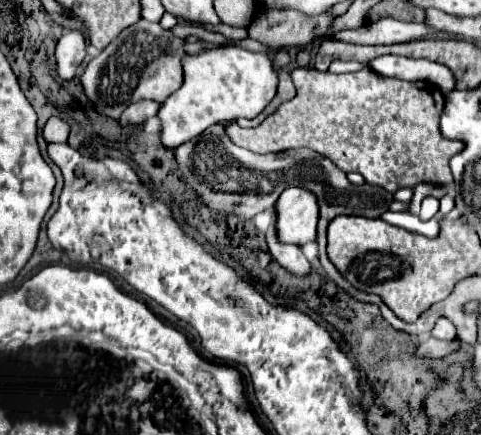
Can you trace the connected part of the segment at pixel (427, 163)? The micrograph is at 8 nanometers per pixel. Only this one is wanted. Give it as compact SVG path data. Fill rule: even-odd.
M297 67L291 75L297 95L279 105L279 109L255 129L243 129L231 123L227 135L233 143L255 153L309 147L329 157L341 171L357 171L365 177L366 183L378 185L392 194L417 183L448 185L454 182L449 159L461 151L463 145L441 135L439 117L445 97L433 85L423 81L381 79L371 71L329 73L313 67Z

